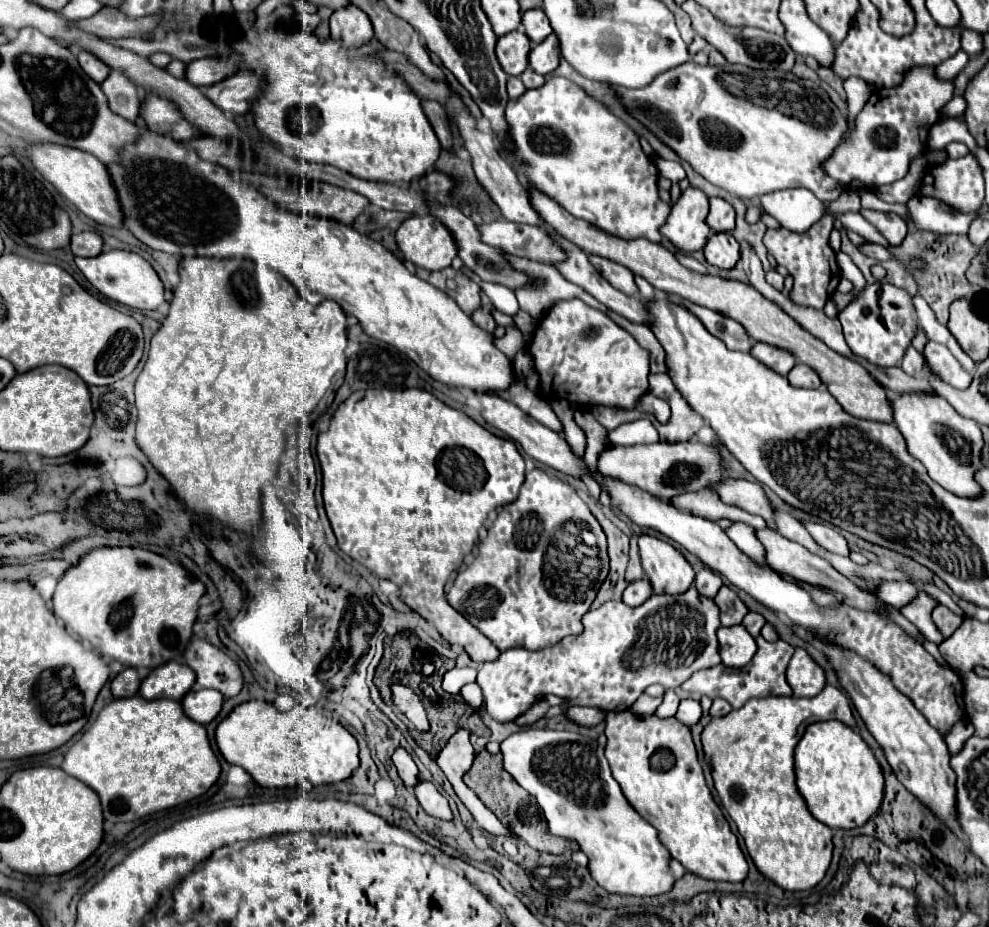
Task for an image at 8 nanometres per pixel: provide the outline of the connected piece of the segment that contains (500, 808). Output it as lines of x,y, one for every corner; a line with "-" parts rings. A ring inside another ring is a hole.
487,749
479,751
475,755
473,767
467,771
467,775
463,777
467,785
471,785
477,793
477,797
485,803
485,807
489,807
497,819
501,819
501,823
509,829
513,829
513,833
519,839
525,839
531,847
539,849
539,851
547,851
547,853
563,853
567,847
571,847
571,841
555,837
549,833
547,825
545,825
545,817
537,805
537,801
533,801
533,797
529,793
525,793
525,789
521,789
517,785
517,781
503,769
501,763
501,753
491,755

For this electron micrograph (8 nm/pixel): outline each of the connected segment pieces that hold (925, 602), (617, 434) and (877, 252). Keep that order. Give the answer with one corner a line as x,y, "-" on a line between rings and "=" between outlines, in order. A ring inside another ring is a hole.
917,591
917,597
901,607
901,615
905,615
923,633
927,641
939,645
945,637
941,635
941,631
931,619
931,611
935,609
935,605
939,605
939,601
935,601
929,593
=
637,419
623,423
617,429
609,431
609,441
613,445
637,445
637,443
657,443
657,429
649,419
=
863,243
863,245
859,247
859,251
861,251
863,255
867,255
867,257
873,257
873,259
877,259
877,261
891,259
889,251
887,251
885,247
881,247
881,245
875,245
875,243

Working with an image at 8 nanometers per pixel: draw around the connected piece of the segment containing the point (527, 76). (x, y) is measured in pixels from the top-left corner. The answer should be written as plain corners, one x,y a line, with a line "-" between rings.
525,69
525,73
521,75
521,81
525,83
525,87
527,87
527,89
539,89
539,87
545,83
545,77
541,77
541,75
533,73
531,69

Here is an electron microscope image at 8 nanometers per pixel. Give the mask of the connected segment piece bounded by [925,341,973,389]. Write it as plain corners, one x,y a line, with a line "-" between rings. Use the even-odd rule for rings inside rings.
929,341
925,347
925,359
929,361
931,369
949,385
957,389
967,389
973,381
971,373
961,367
961,363
951,355
951,351
945,345
939,345
935,341

